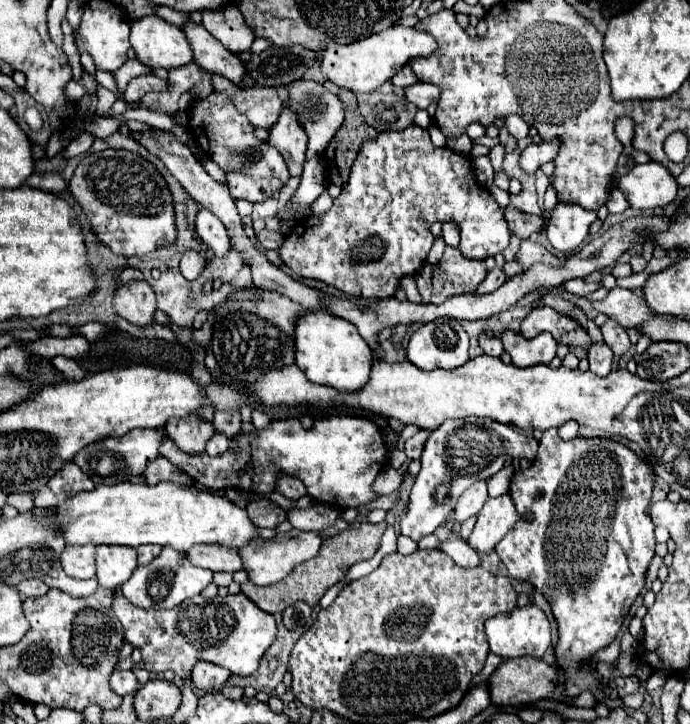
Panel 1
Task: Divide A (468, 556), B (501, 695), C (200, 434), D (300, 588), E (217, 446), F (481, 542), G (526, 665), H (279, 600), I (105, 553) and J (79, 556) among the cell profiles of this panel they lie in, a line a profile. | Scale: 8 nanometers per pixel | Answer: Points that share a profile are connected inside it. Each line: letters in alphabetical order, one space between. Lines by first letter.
A
B G
C
D H
E
F
I
J

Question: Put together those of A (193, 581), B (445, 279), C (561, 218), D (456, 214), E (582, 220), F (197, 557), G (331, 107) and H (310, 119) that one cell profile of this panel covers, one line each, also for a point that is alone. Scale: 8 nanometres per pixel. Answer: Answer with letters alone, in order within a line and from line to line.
A
B
C E
D
F
G H

